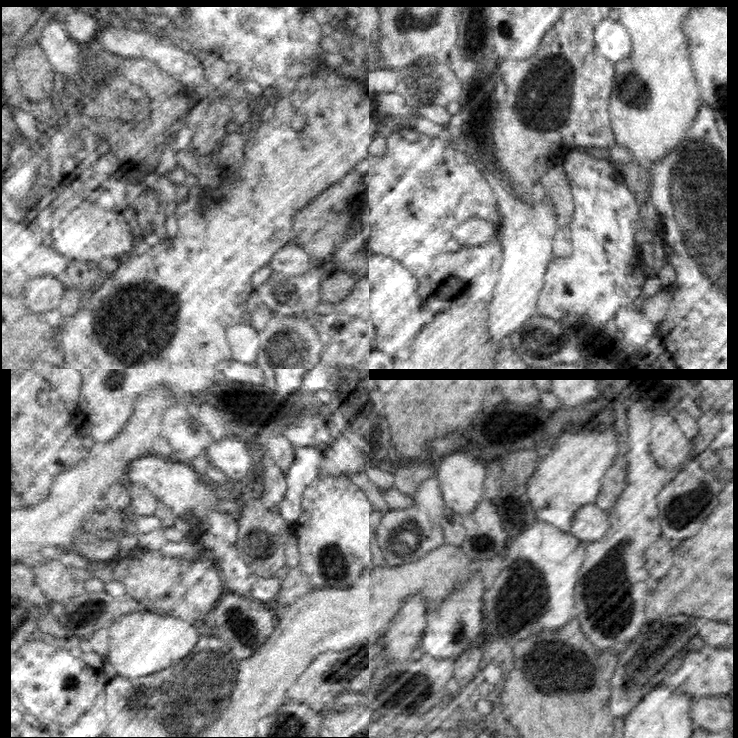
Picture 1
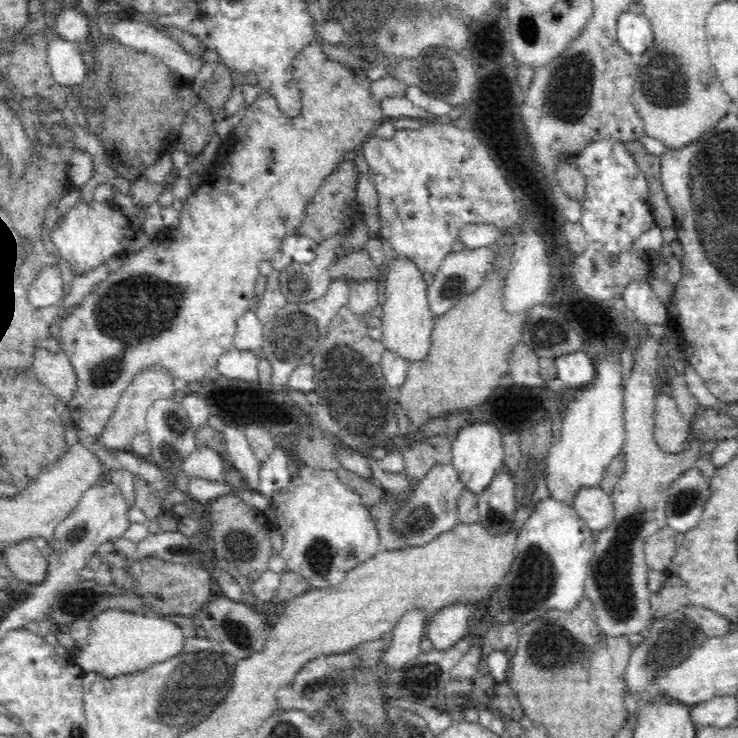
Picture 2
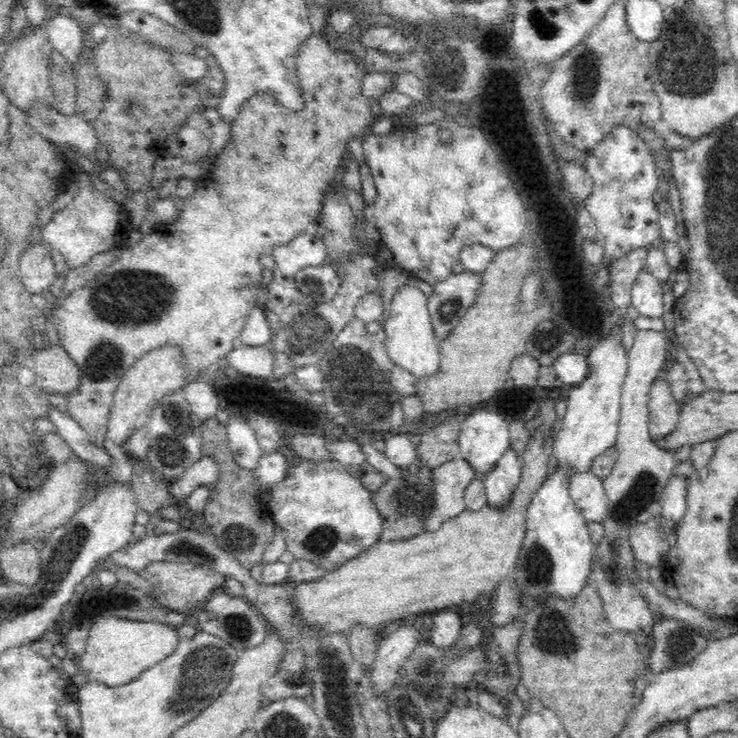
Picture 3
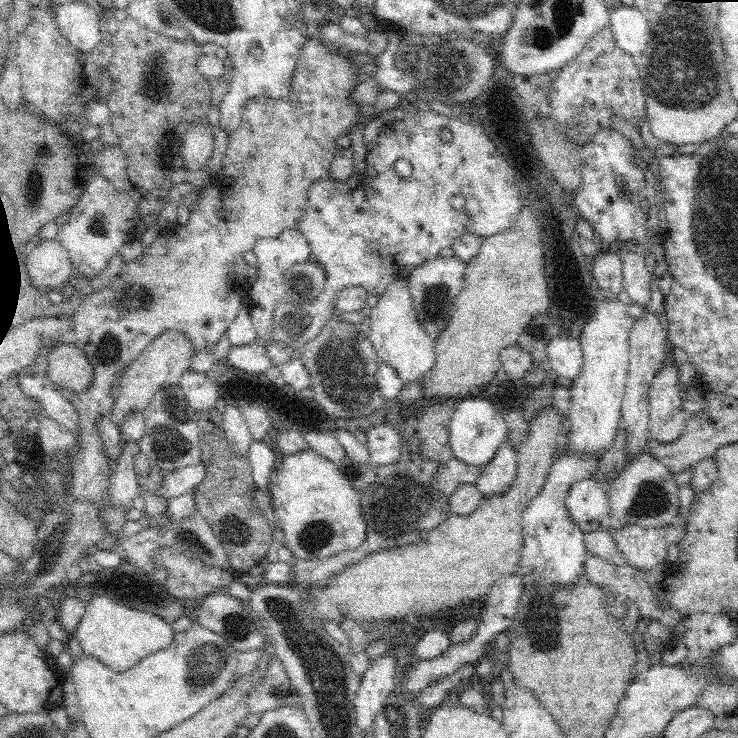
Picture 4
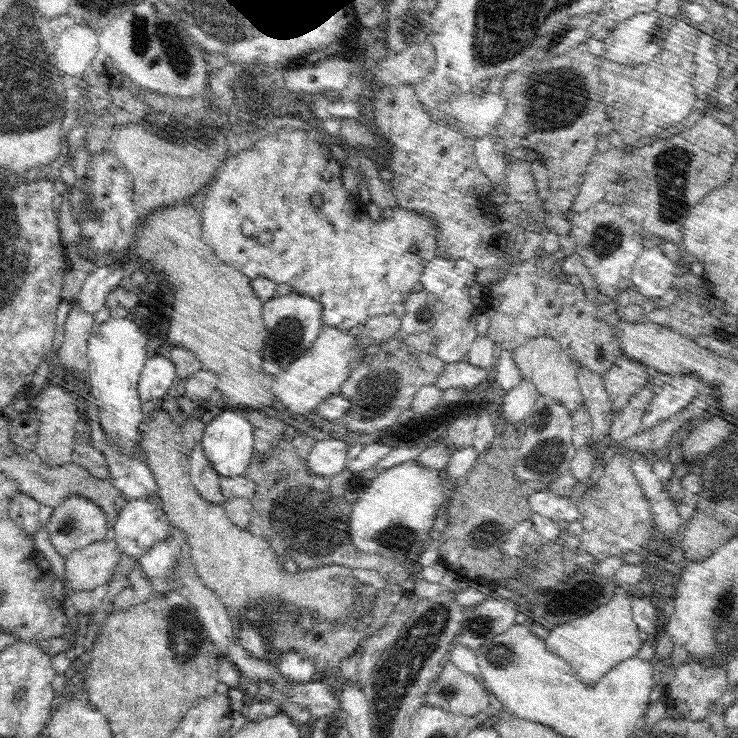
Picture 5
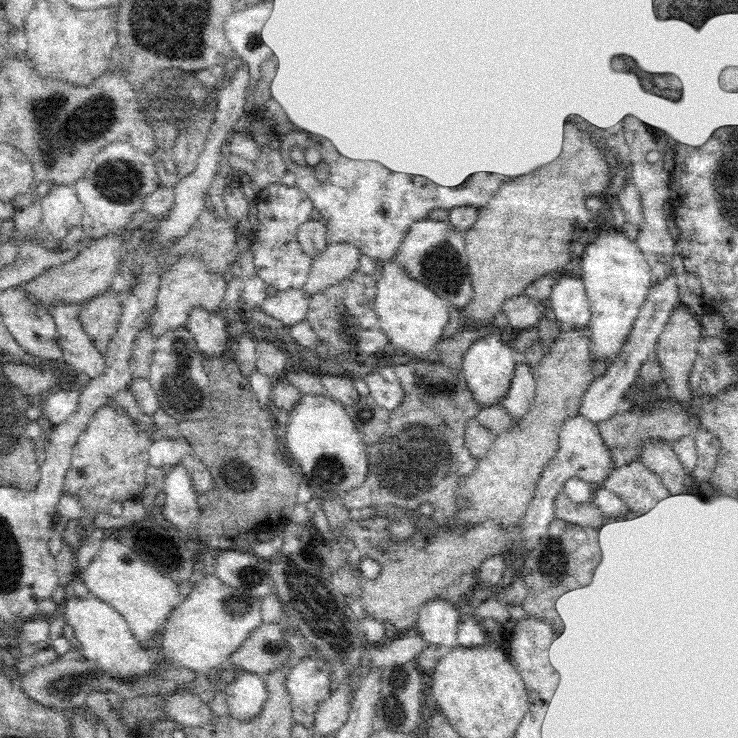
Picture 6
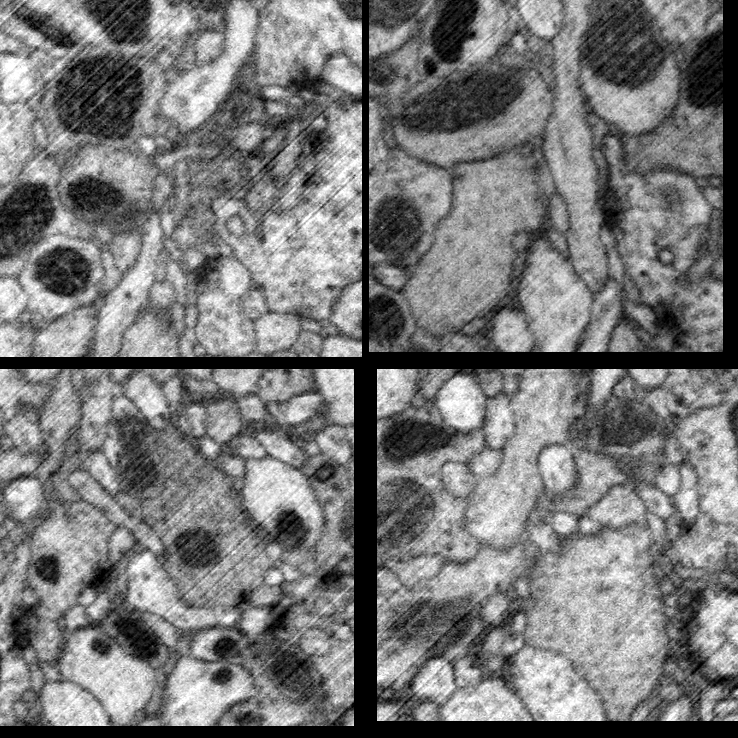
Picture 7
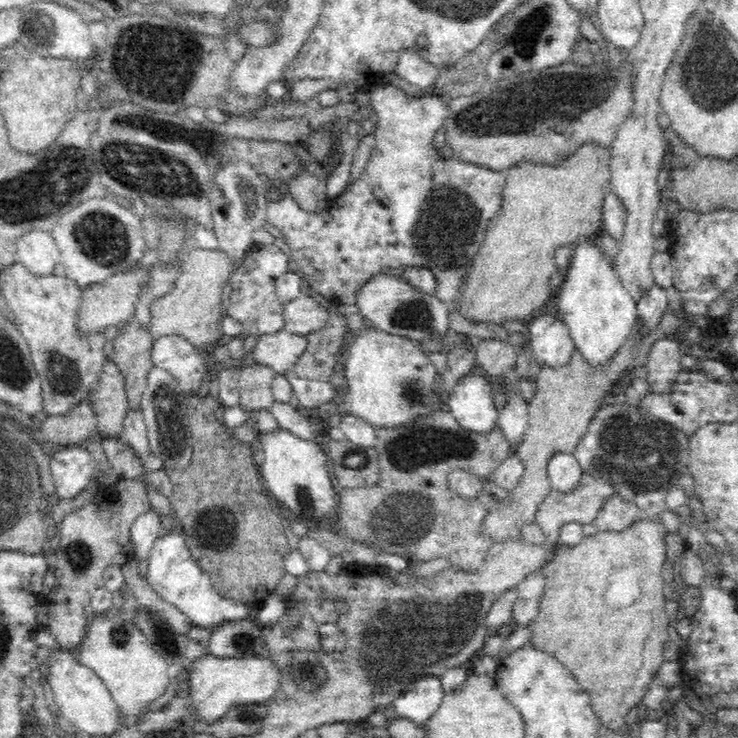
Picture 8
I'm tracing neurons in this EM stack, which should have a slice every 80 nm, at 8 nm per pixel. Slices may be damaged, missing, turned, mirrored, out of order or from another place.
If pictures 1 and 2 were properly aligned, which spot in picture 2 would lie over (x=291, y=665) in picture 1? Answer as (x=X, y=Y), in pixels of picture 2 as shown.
(x=288, y=671)

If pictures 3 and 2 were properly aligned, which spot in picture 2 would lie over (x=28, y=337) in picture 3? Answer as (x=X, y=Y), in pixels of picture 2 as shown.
(x=37, y=345)

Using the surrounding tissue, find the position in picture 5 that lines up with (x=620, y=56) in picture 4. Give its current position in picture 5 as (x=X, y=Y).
(x=85, y=78)

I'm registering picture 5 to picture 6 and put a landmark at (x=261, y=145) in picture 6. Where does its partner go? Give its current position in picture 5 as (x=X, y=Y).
(x=470, y=220)

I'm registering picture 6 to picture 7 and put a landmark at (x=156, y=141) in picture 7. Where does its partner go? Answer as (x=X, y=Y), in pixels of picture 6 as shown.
(x=228, y=63)

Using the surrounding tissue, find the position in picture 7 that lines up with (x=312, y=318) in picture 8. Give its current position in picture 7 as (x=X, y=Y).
(x=279, y=335)

